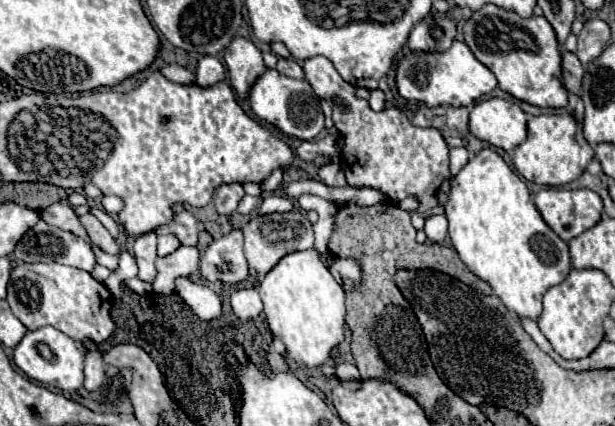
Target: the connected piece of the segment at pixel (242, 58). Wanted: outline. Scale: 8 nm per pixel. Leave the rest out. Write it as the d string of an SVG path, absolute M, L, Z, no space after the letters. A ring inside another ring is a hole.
M234 37L224 51L224 61L230 73L230 83L240 97L248 97L250 85L264 73L262 51L246 37Z

